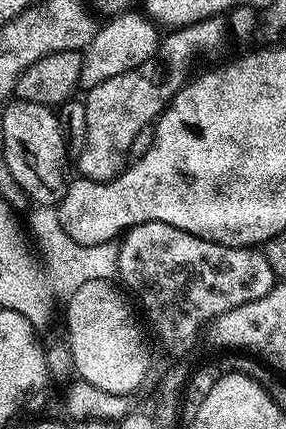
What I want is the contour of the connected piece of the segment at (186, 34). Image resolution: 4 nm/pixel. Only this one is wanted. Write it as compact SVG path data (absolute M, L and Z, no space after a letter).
M211 16L208 20L168 31L160 39L153 58L141 62L141 66L133 70L125 70L125 74L117 74L117 78L101 82L101 86L89 89L85 96L88 133L84 148L77 153L79 172L84 176L84 181L106 182L120 176L128 167L137 130L154 125L179 89L188 83L187 71L199 48L205 52L218 46L223 36L223 22L223 16Z

